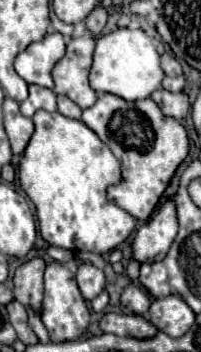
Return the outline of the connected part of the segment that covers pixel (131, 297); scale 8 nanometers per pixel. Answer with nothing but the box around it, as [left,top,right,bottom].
[121,283,151,315]

